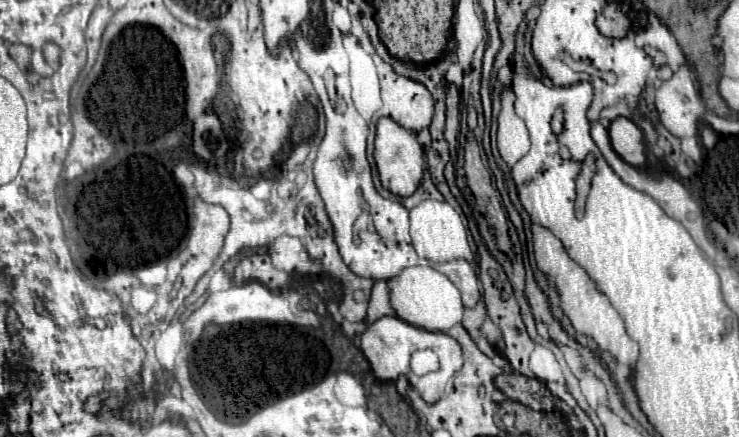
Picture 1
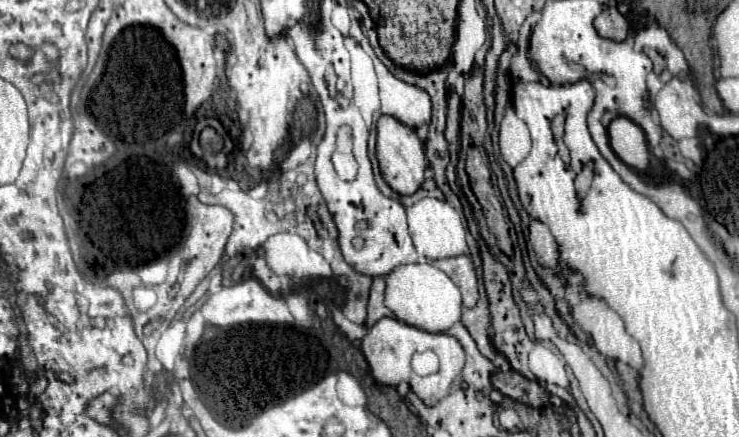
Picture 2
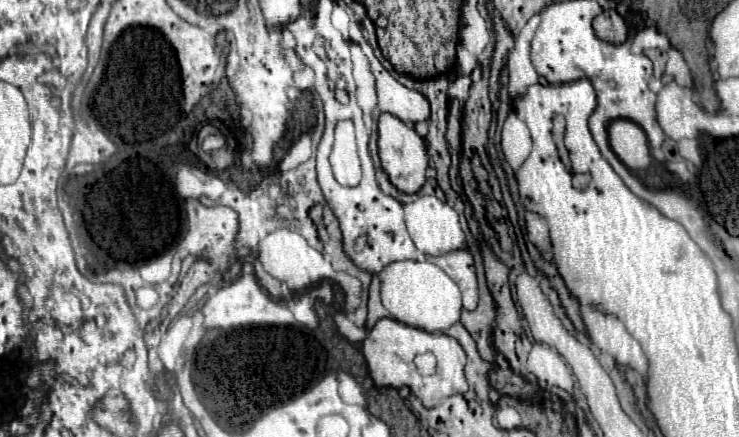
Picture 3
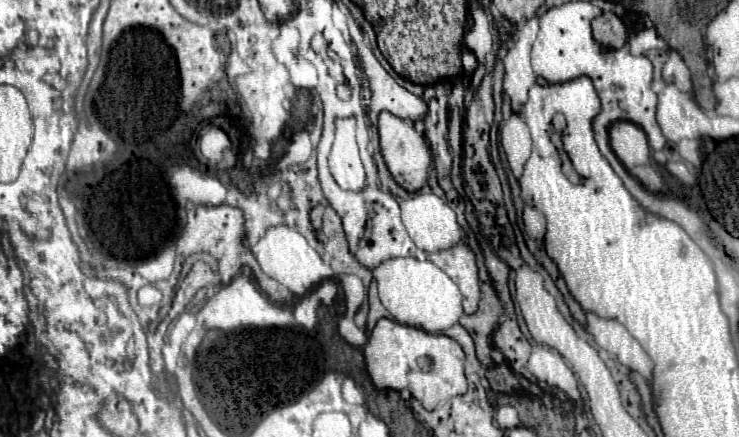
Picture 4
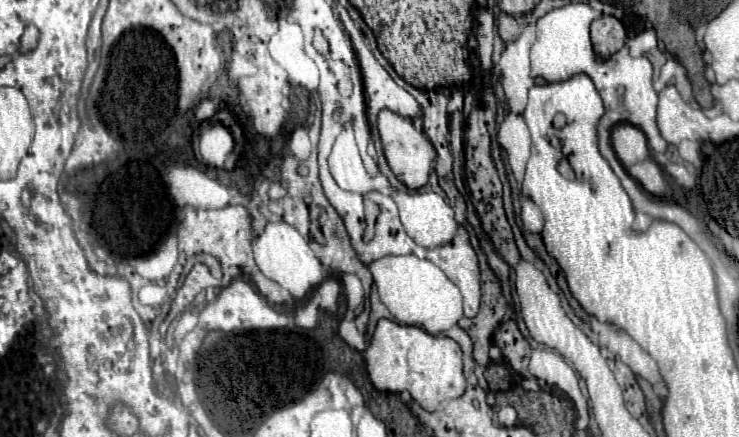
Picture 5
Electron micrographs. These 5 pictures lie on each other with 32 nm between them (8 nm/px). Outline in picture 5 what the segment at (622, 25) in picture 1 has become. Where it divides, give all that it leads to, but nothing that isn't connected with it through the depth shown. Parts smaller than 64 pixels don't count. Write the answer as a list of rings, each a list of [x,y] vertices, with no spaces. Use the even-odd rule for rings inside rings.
[[[602,16],[592,22],[592,42],[596,44],[596,52],[600,56],[610,56],[618,52],[626,42],[626,30],[622,22],[614,16]]]

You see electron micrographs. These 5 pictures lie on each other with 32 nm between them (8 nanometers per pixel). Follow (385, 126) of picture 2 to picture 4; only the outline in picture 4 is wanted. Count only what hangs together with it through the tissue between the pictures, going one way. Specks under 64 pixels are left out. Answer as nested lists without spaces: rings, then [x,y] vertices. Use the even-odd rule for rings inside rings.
[[[390,112],[380,114],[378,132],[380,132],[380,152],[388,166],[388,172],[406,192],[418,192],[428,180],[428,168],[432,162],[432,152],[428,148],[426,138],[414,130],[412,122],[400,120],[398,116],[392,116]]]

